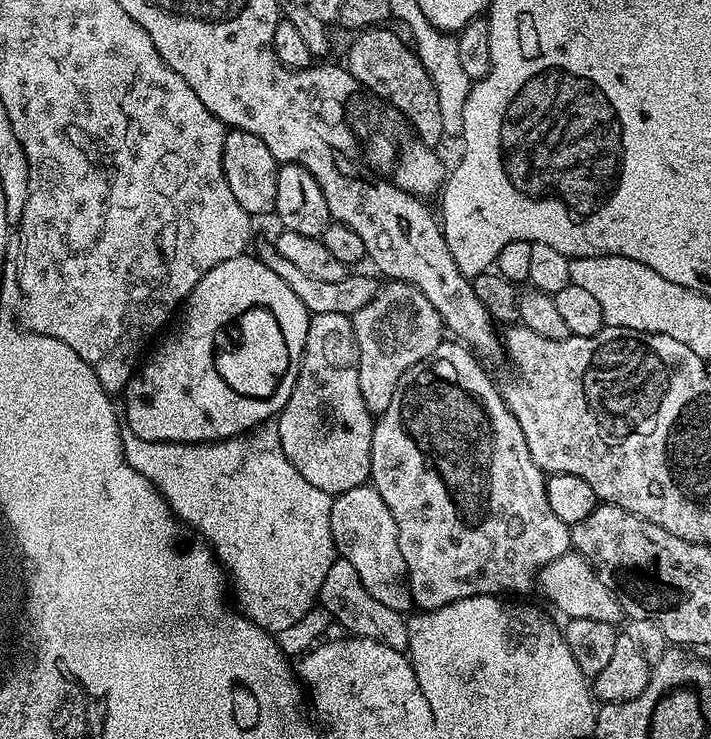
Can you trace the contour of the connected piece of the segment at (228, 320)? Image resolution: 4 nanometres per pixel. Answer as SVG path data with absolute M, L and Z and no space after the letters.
M245 254L226 258L226 262L218 262L209 272L194 286L194 290L182 305L179 313L180 325L176 328L173 336L168 336L152 352L152 357L148 361L143 361L142 367L129 380L122 393L124 408L122 404L122 420L126 425L127 431L132 436L142 438L146 442L153 439L162 439L164 442L174 442L175 444L210 444L218 440L228 440L231 436L240 436L252 429L260 427L261 424L279 417L290 394L294 388L294 382L300 369L300 359L306 346L306 330L308 329L308 317L310 313L302 302L298 302L298 294L270 270L270 266L263 264L255 255Z

